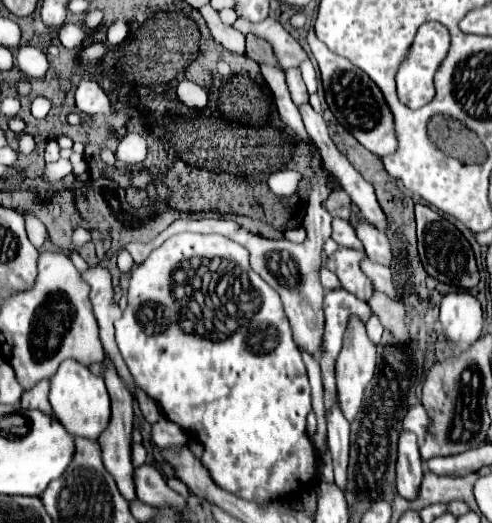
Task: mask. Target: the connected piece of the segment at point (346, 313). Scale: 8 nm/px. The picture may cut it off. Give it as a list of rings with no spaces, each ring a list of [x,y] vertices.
[[[329,289],[325,293],[323,311],[325,311],[325,327],[323,327],[323,343],[321,343],[321,351],[319,351],[319,365],[321,365],[321,375],[323,375],[323,387],[325,387],[325,415],[329,415],[329,411],[335,407],[335,399],[337,399],[335,361],[337,361],[337,357],[341,353],[343,335],[345,335],[345,329],[349,325],[349,319],[359,317],[363,323],[367,323],[369,317],[373,315],[373,311],[371,311],[371,307],[367,303],[363,303],[361,299],[357,299],[355,295],[343,291],[343,289]]]

